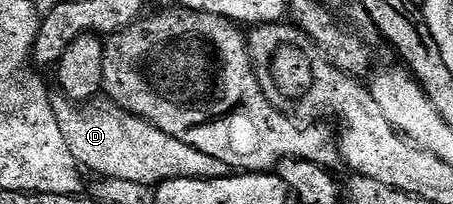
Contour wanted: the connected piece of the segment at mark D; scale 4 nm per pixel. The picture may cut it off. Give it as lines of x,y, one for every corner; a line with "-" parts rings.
60,91
54,92
52,99
63,139
67,139
67,147
71,147
71,155
75,155
82,170
90,169
110,182
127,179
127,183
150,187
171,179
219,179
230,176
230,167
223,163
223,159
215,159
204,151
195,151
195,147
187,147
187,143
179,143
179,139
167,135
167,131
159,131
159,127
136,117
111,100
94,99
78,103

